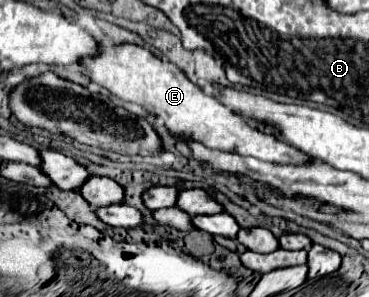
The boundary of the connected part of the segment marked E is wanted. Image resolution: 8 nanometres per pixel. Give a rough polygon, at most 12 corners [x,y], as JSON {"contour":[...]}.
{"contour":[[137,45],[99,49],[91,81],[149,123],[275,163],[309,157],[255,131]]}

